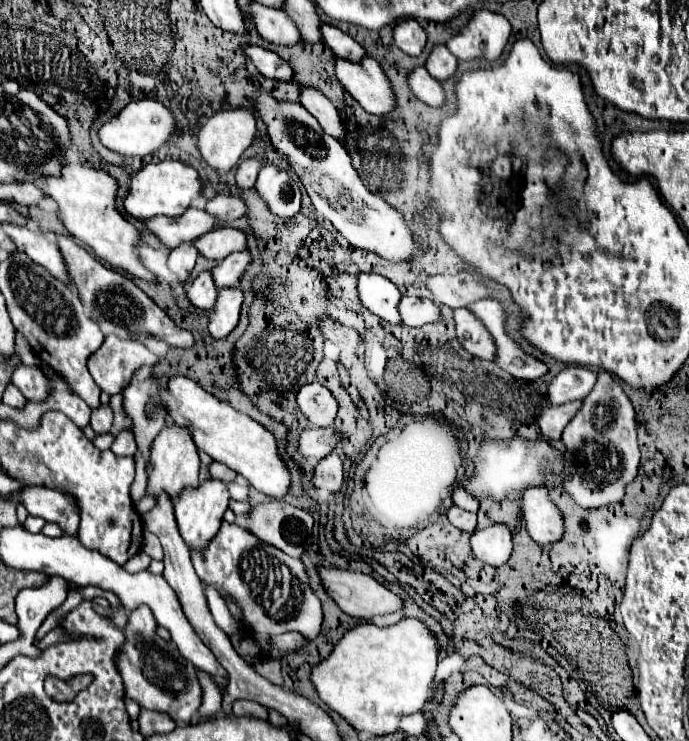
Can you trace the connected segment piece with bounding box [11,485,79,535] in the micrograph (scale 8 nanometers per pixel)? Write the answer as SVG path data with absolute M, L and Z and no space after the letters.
M35 485L23 489L21 493L13 493L11 497L23 503L29 515L39 515L47 521L59 523L65 535L77 533L79 509L77 509L77 499L73 495L45 485Z

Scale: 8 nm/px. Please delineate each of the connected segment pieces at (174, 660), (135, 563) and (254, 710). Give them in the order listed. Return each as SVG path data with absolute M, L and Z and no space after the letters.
M141 607L129 613L127 625L123 629L125 643L117 661L119 673L125 683L125 695L145 709L167 713L175 723L189 725L193 713L201 705L201 687L195 669L179 655L177 649L173 649L167 641L155 637L155 627L157 625L149 609Z
M139 552L133 556L122 567L129 573L137 573L143 569L147 569L150 565L151 558L144 552Z
M235 701L233 715L255 715L255 717L267 719L267 709L259 703L253 703L253 701Z

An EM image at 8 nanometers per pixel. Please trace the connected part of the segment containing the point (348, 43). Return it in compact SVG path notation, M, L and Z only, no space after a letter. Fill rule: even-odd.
M325 23L321 33L323 33L323 41L333 49L333 53L337 53L337 57L347 61L361 61L363 57L367 57L367 51L363 49L363 45L359 45L353 37L349 37L341 29Z

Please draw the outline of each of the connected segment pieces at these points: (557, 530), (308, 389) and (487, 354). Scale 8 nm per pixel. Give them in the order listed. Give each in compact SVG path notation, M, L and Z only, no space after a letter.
M533 487L523 493L523 517L527 531L539 545L557 543L565 537L565 521L561 509L549 497L549 487Z
M317 381L307 383L299 389L297 405L303 411L303 415L309 419L311 427L333 425L337 409L339 409L337 399L333 397L333 393Z
M465 307L455 309L455 325L457 325L457 337L461 345L469 349L469 353L483 357L491 363L497 359L497 345L491 333L469 309Z

